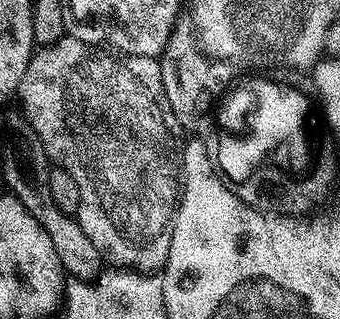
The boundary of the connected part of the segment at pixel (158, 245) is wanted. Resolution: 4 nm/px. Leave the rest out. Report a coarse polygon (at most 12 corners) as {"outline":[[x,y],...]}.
{"outline":[[69,35],[16,97],[111,266],[158,271],[184,177],[155,58]]}

